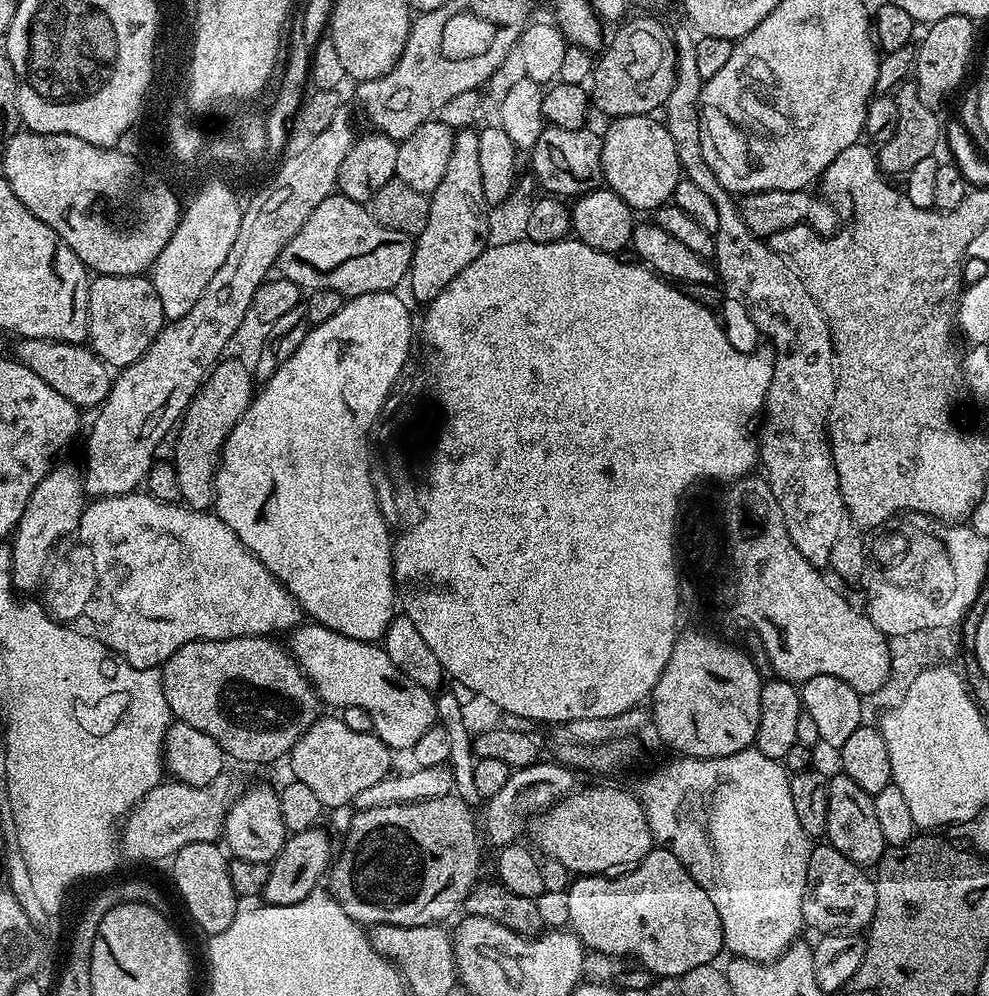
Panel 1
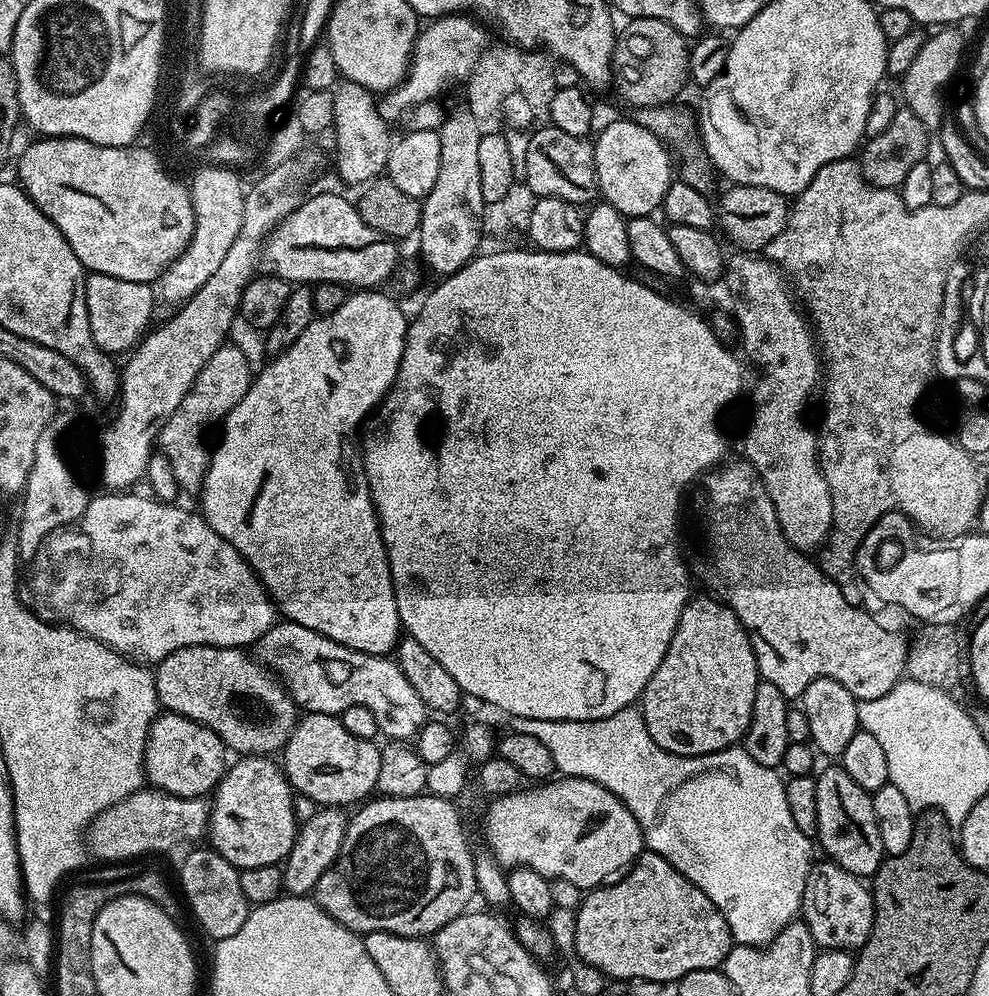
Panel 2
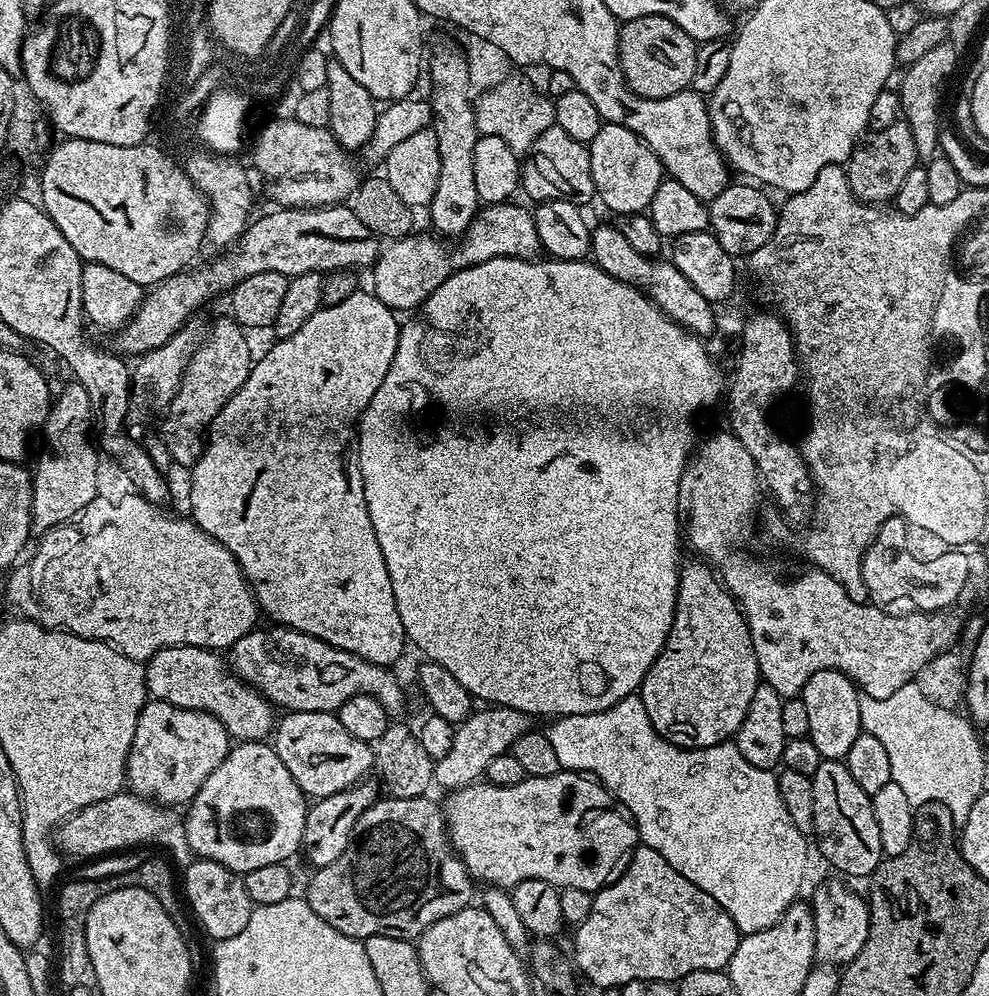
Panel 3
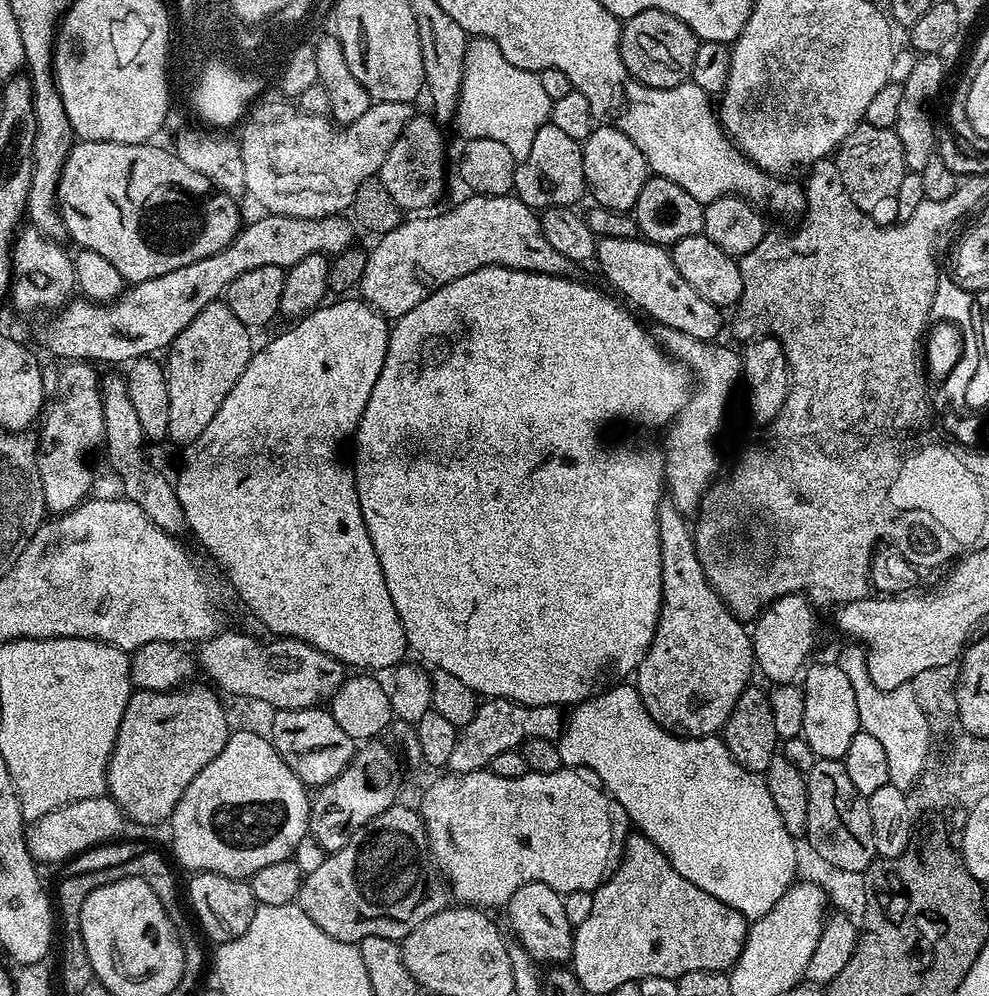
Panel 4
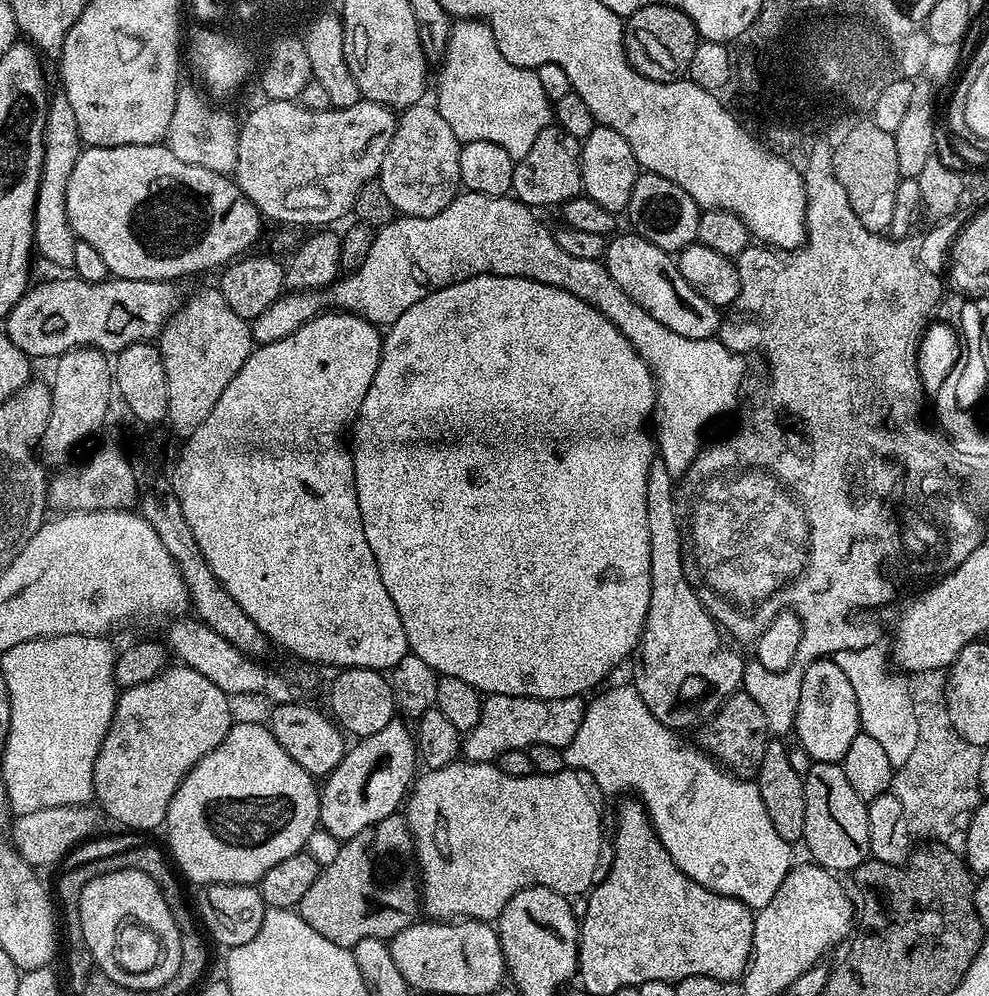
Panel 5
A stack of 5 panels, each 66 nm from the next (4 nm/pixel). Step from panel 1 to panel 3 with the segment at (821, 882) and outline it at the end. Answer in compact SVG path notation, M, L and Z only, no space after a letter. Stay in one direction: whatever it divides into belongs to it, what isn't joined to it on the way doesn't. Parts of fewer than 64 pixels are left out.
M828 880L816 888L810 899L812 917L814 918L814 954L815 963L837 970L843 969L854 958L858 958L858 950L866 946L866 938L870 934L870 914L868 901L863 895L851 892L845 881Z

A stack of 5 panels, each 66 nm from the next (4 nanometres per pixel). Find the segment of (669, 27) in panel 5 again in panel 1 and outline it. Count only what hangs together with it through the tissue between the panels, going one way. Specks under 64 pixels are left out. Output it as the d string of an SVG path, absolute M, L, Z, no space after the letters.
M640 14L637 20L631 20L631 18L625 19L623 23L619 25L620 28L616 33L611 33L610 39L603 45L602 51L599 53L598 59L595 61L592 78L590 81L590 100L600 112L605 112L608 118L615 118L617 116L651 116L653 114L659 113L664 107L666 98L670 98L670 90L674 90L674 78L676 77L676 47L672 45L672 32L669 29L664 29L662 25L656 20L651 20L651 15Z

